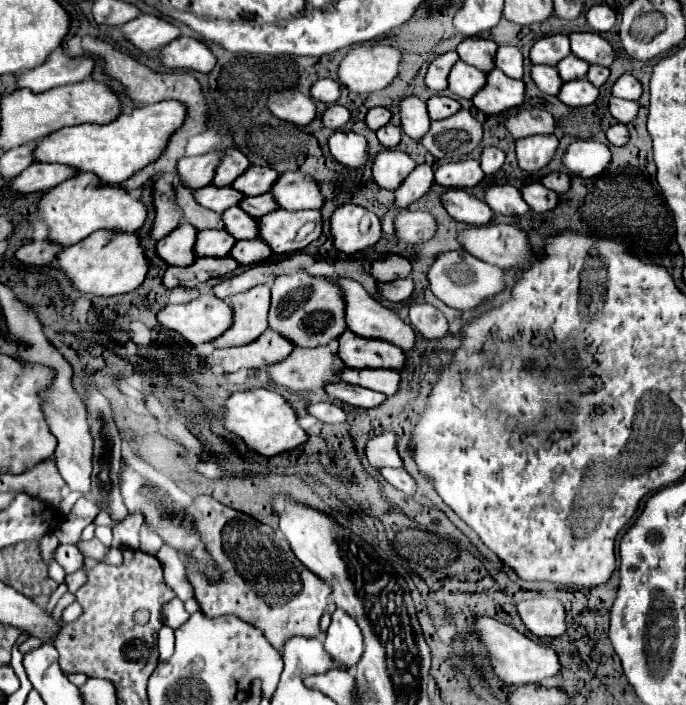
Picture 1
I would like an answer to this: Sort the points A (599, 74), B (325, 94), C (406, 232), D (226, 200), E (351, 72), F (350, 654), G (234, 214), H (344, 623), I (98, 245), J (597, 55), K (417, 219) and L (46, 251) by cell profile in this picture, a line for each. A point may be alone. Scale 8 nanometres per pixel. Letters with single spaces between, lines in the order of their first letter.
A
B
C K
D
E
F H
G
I
J
L

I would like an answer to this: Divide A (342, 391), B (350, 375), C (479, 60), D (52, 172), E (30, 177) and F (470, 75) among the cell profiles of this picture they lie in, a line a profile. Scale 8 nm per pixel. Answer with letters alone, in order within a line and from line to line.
A
B
C
D E
F

